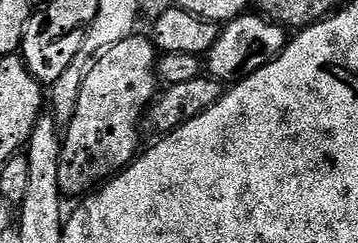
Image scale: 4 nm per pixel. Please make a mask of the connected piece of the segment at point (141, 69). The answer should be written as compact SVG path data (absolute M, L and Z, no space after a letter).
M134 35L105 50L90 66L82 79L74 118L63 133L59 163L59 187L62 194L69 196L70 193L76 199L84 198L102 183L116 177L138 156L137 128L142 128L143 118L159 92L158 58L158 50L148 36Z

